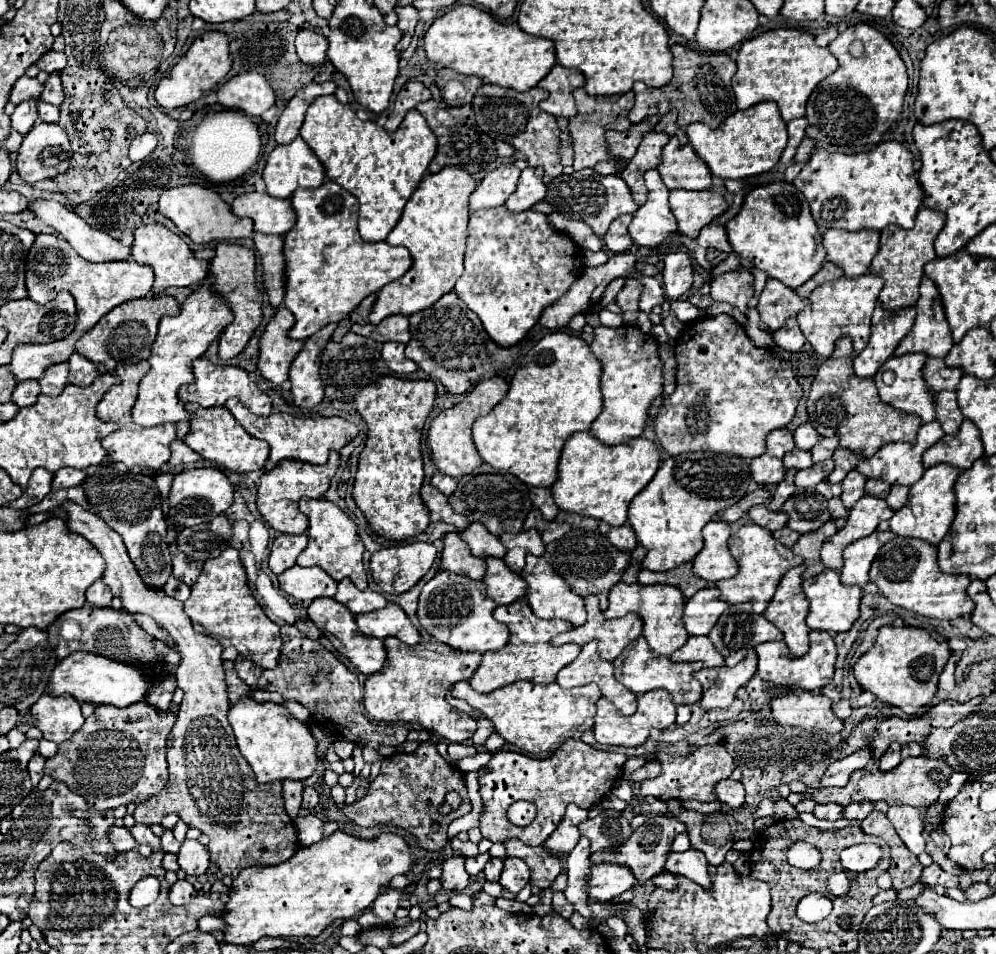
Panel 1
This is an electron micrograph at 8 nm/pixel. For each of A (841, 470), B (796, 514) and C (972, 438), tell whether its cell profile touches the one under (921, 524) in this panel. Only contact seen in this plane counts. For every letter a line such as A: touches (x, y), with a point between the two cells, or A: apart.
A: apart
B: apart
C: touches (945, 464)

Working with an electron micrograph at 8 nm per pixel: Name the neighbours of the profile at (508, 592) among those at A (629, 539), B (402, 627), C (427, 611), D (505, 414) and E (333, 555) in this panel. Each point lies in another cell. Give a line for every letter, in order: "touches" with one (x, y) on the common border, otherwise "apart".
A: apart
B: apart
C: touches (487, 593)
D: apart
E: apart

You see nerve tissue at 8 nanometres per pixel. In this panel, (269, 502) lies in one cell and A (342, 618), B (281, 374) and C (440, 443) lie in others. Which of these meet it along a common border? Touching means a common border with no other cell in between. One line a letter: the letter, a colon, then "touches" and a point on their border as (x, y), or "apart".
A: apart
B: apart
C: apart

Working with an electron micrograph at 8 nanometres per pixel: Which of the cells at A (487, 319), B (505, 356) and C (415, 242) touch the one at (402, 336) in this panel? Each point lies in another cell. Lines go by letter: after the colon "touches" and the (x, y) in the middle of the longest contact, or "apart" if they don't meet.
A: apart
B: touches (409, 330)
C: touches (387, 316)

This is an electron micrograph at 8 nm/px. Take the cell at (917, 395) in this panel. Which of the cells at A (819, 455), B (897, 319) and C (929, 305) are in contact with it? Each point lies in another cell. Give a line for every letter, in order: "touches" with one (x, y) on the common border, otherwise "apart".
A: apart
B: touches (881, 365)
C: touches (911, 353)

